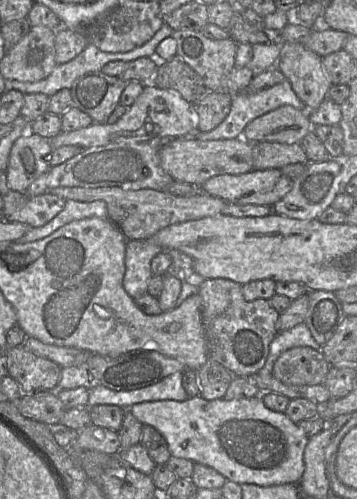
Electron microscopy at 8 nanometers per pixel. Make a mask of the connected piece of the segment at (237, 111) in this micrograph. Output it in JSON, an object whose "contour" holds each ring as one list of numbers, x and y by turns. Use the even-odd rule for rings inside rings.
{"contour":[[285,79,255,93,240,92,232,95,230,112,221,124,211,131,198,131,197,134,185,137,203,140,240,138,252,120,283,105,290,105,308,117,309,110,296,95,290,82]]}

